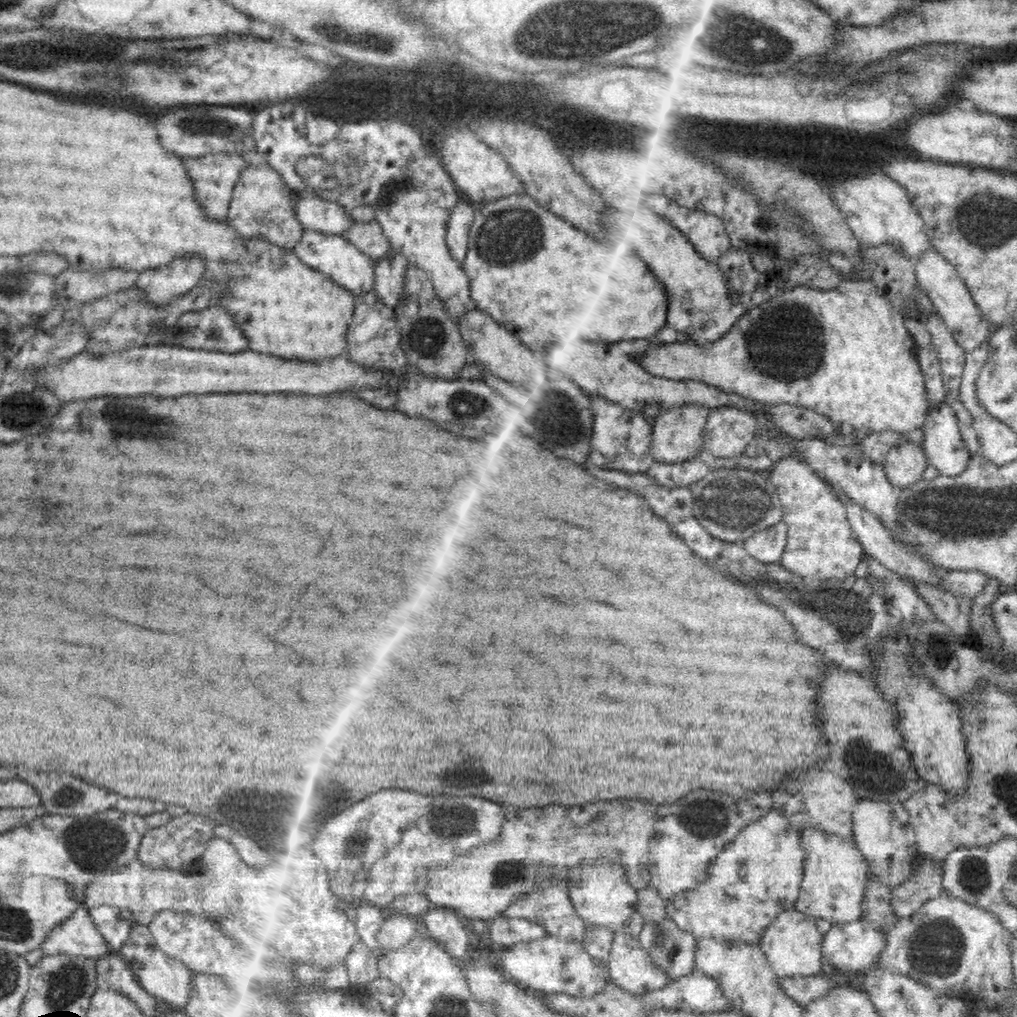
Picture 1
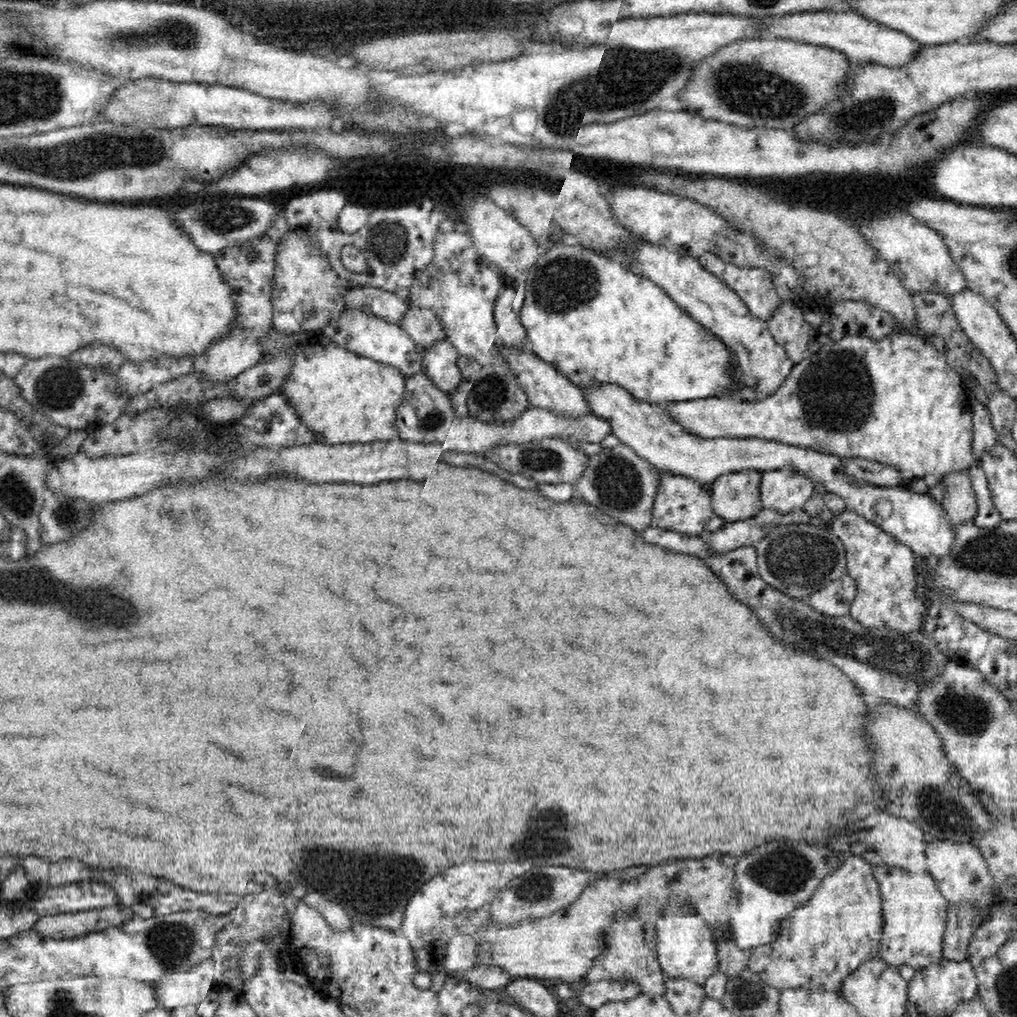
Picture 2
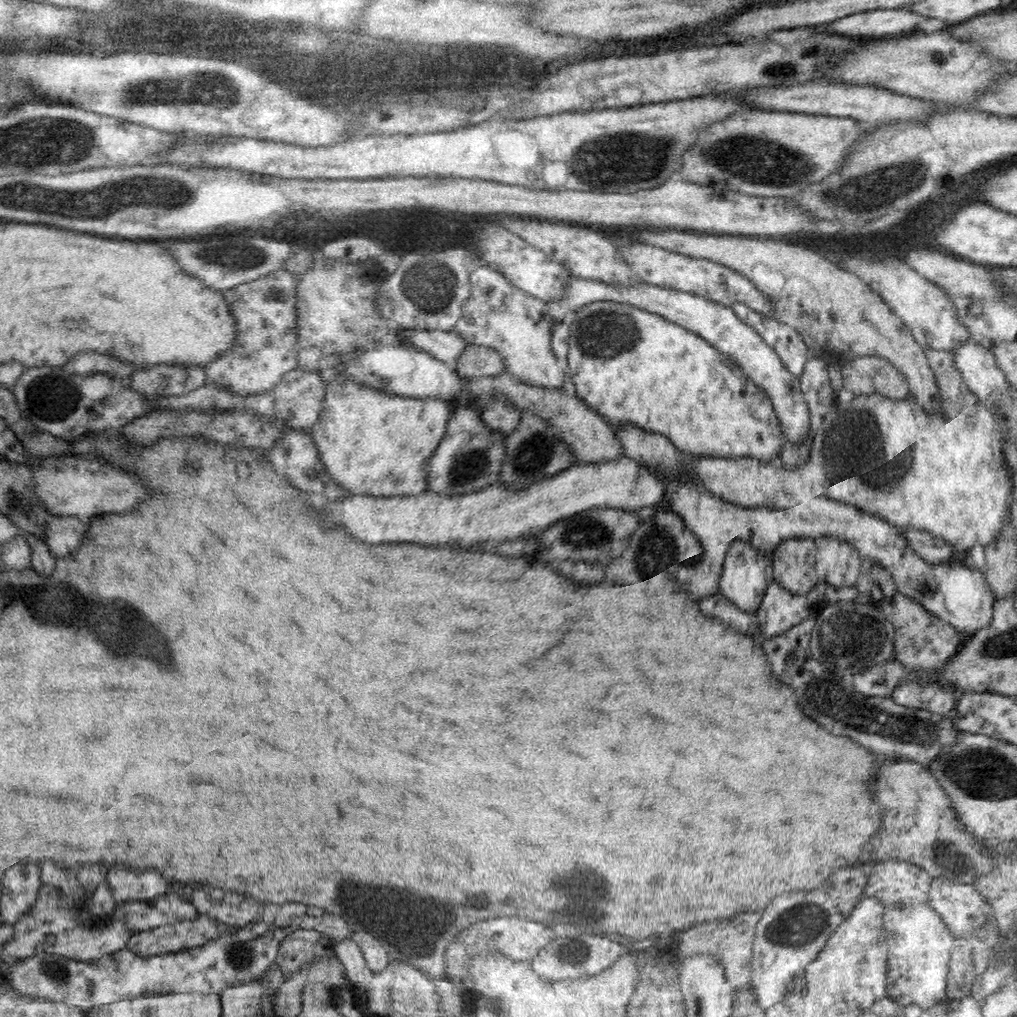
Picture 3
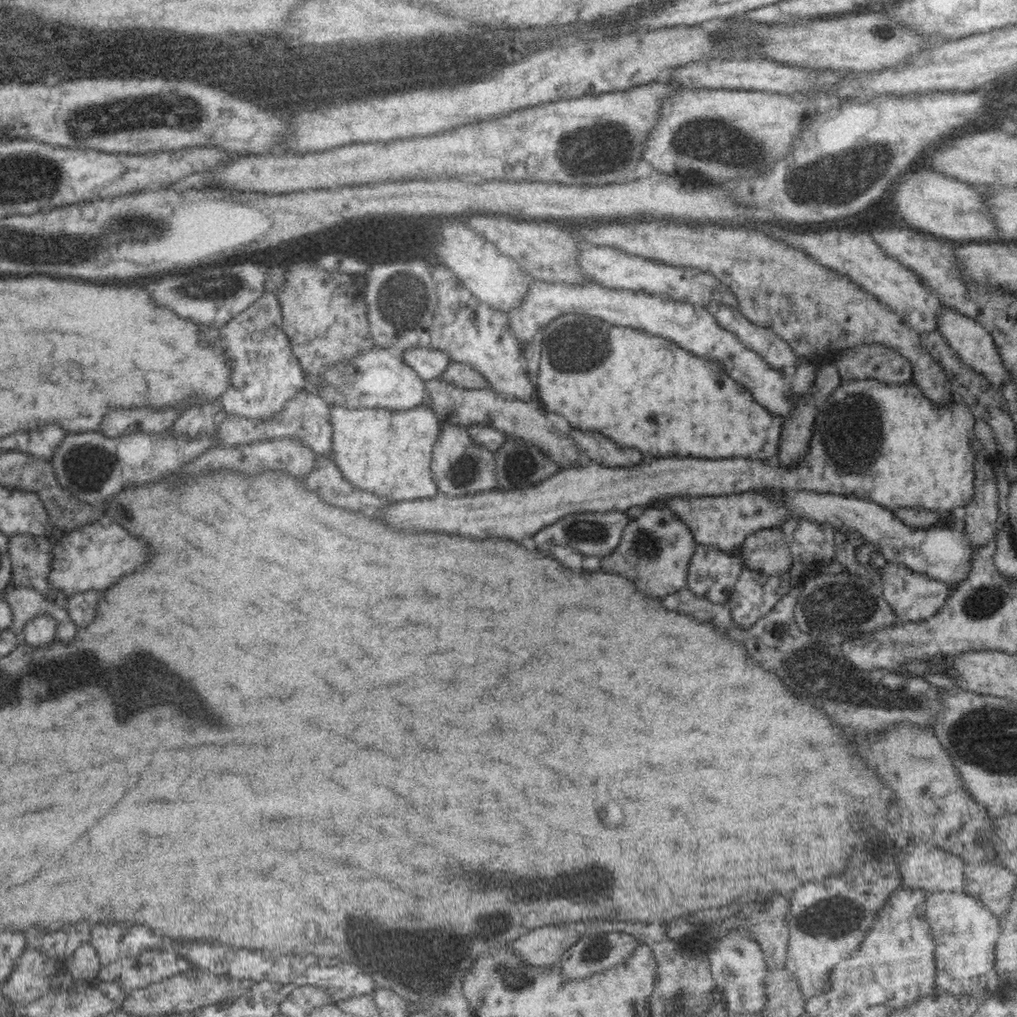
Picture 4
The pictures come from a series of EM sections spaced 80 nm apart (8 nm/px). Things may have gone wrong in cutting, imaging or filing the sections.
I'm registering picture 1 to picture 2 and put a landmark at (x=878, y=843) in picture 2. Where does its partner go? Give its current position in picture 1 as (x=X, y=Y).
(x=802, y=792)

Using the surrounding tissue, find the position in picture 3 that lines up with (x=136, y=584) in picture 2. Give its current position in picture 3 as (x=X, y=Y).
(x=157, y=613)

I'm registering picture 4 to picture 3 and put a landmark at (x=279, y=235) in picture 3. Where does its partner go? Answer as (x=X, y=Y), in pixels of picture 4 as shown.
(x=262, y=260)

